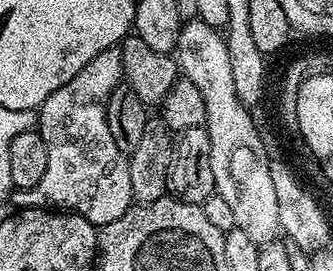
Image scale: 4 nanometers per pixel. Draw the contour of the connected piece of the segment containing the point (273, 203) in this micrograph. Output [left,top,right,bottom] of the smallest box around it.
[173,18,280,243]

